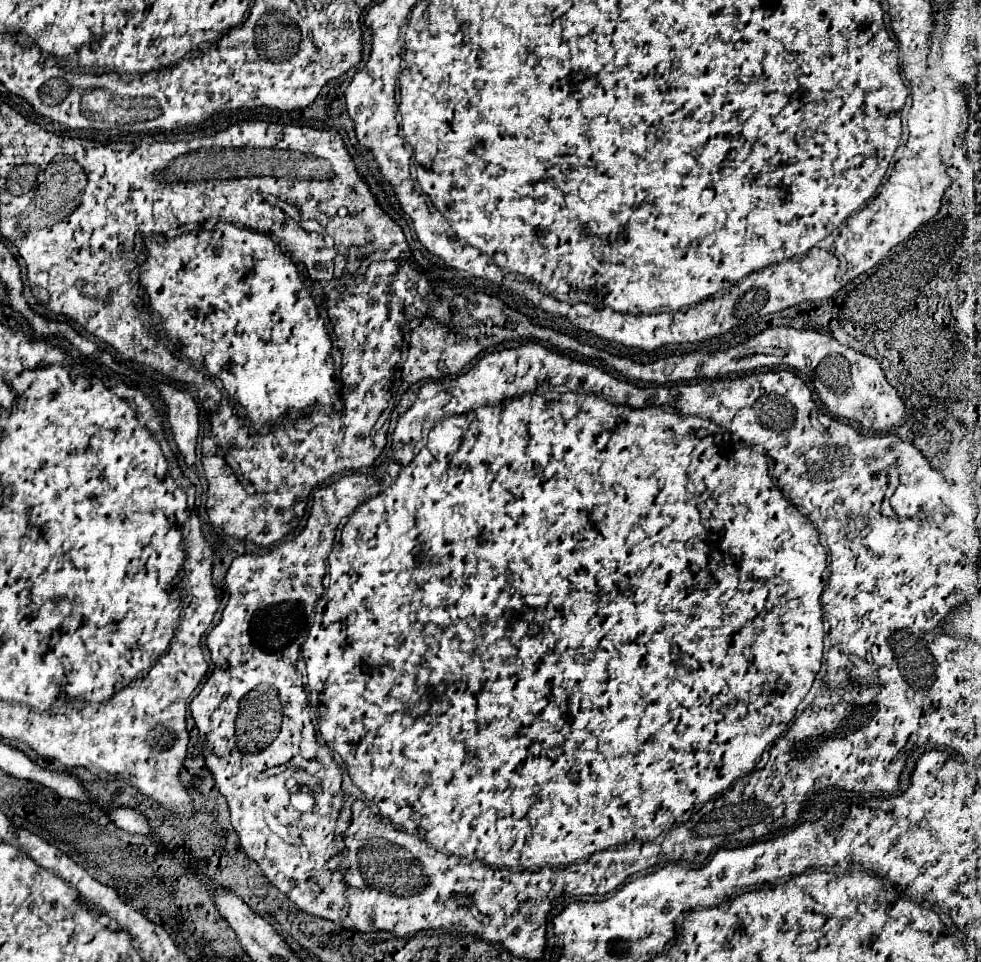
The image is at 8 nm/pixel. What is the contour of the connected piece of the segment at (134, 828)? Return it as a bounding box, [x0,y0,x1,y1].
[111,808,151,834]

